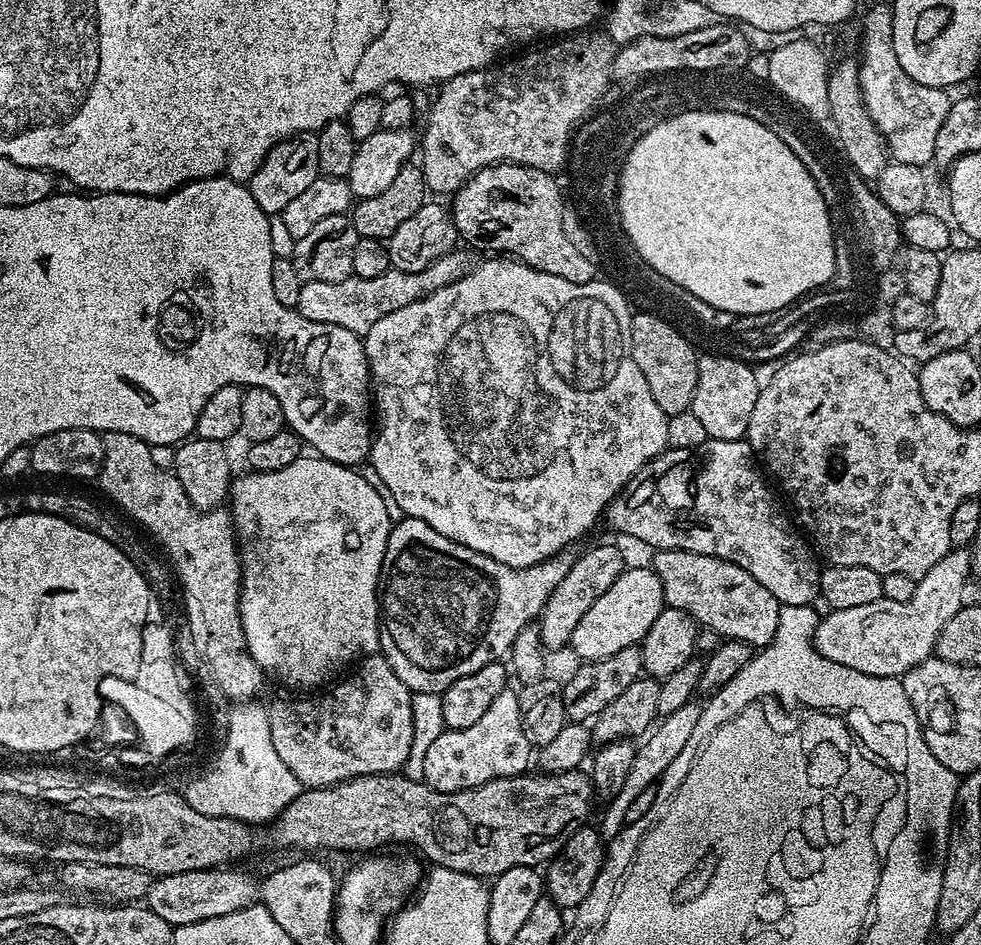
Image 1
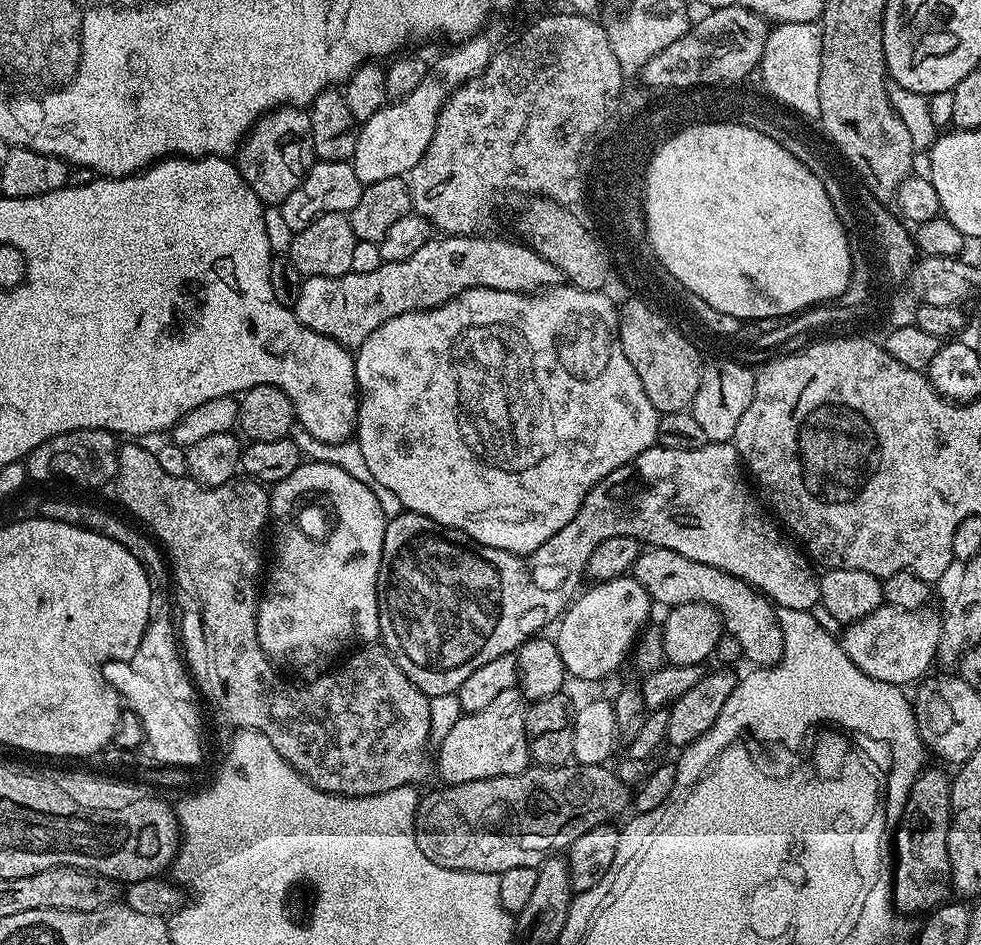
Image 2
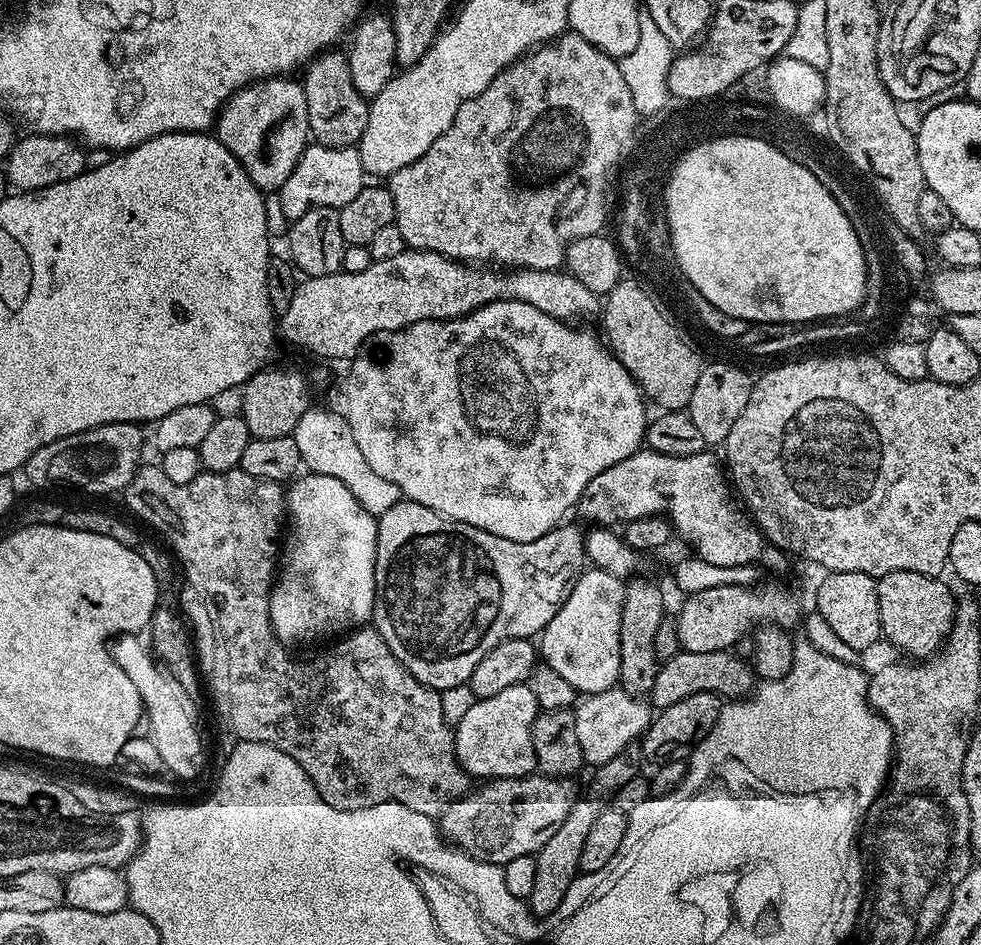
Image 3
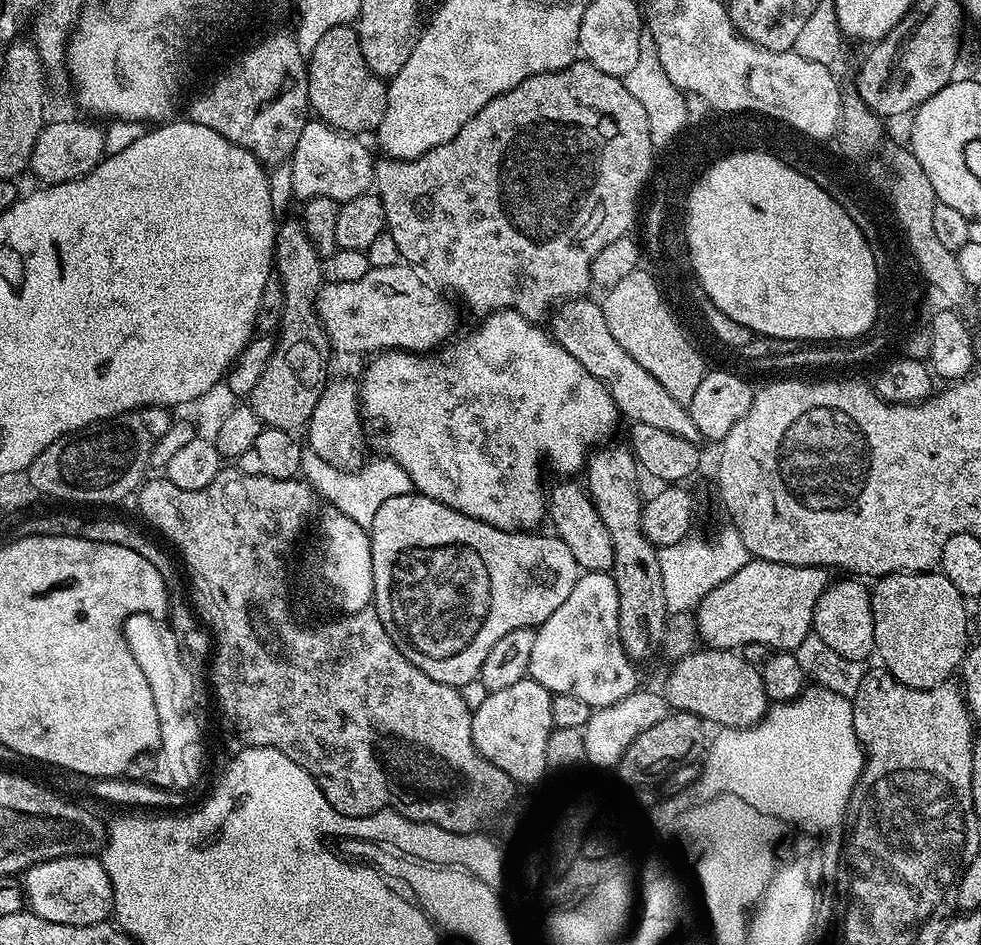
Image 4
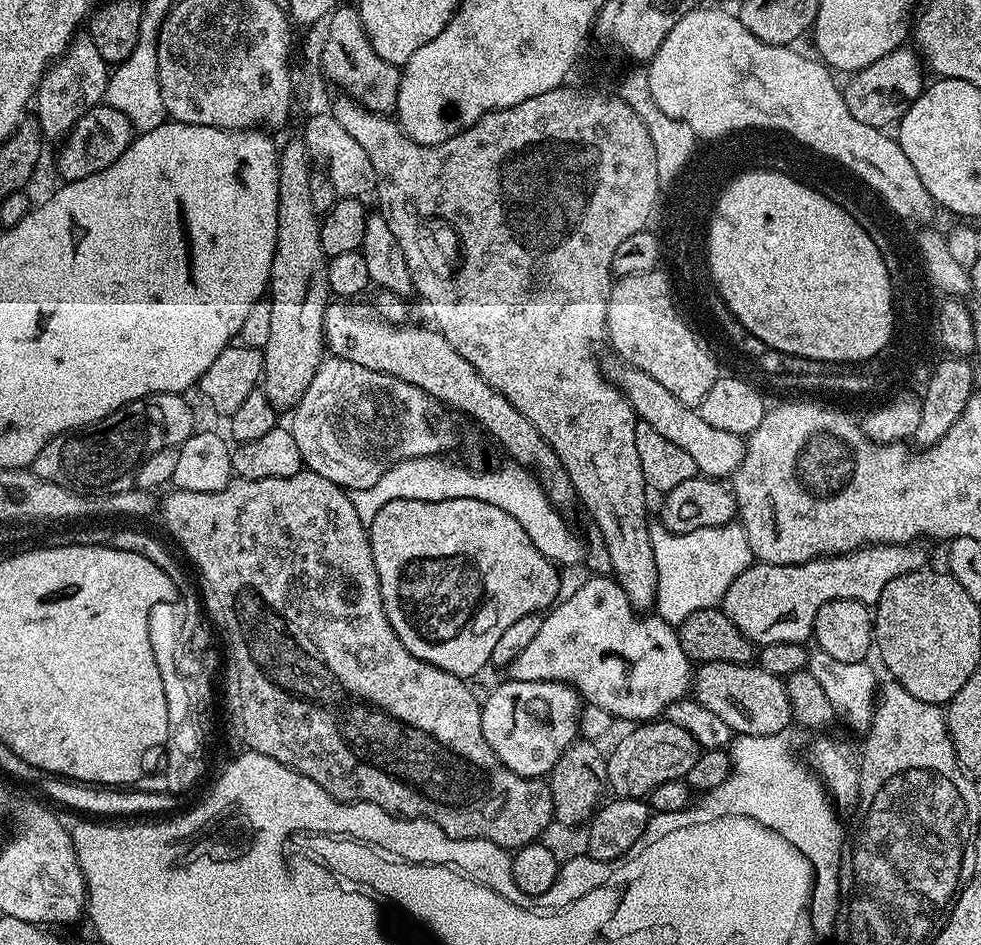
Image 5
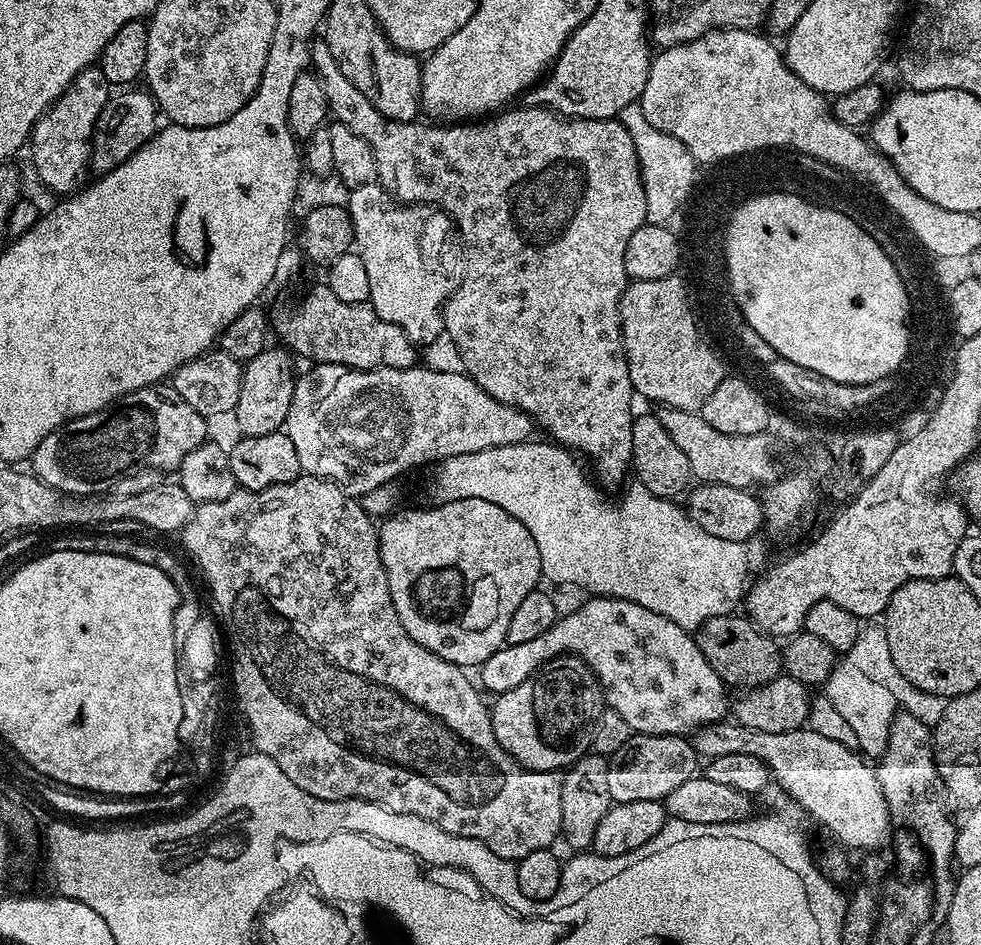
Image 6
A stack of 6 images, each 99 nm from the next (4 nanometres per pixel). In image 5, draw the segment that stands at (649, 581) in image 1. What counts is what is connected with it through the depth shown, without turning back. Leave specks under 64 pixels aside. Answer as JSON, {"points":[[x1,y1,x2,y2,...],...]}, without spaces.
{"points":[[605,574,605,576,592,576,585,584,578,585,568,597,566,596,544,616,542,627,538,629,538,635,530,641,530,646,526,646,526,650,522,650,522,654,518,654,518,658,514,658,514,662,508,664,506,669,507,679,517,680,518,682,556,680,559,684,571,684,587,703,606,710,614,718,620,719,621,716,624,720,632,720,631,722,651,722,663,717,670,704,689,695,694,668,687,654,682,650,679,631,673,625,667,624,661,616,641,614,632,608,630,606,630,598,626,598,622,586,615,578,608,574]]}

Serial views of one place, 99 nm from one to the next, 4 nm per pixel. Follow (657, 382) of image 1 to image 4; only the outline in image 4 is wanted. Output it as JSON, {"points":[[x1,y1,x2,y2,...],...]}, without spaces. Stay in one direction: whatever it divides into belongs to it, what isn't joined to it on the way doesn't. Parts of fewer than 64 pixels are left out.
{"points":[[643,267,635,268,626,274,626,278,621,278,614,287,603,293,606,326,610,326,610,334,614,334,618,346,622,346,622,350,626,350,626,354,630,354,638,366,644,367,646,374,654,374,659,384,670,393,670,398,687,406,704,377,700,360,697,360,696,353,688,347,680,330,676,328,679,321,666,296,660,293,656,285,657,277,651,271,644,271]]}

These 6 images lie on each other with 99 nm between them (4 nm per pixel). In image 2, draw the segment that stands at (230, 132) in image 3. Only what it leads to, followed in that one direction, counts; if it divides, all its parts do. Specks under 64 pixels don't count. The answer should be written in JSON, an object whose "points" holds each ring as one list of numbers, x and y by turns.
{"points":[[285,106,264,113,244,137,234,156,242,178,265,206,279,206,306,178,316,155,312,141,312,117,305,109]]}

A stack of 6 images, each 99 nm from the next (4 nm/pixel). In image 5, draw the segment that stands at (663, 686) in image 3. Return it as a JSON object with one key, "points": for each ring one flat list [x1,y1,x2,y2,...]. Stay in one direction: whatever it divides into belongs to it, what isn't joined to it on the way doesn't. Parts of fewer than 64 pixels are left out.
{"points":[[710,662,700,664,695,669,690,685,695,701,713,714,718,714,733,733,742,736,778,736,785,731,787,724,793,723,790,698,786,694,784,680,774,674,766,674,755,663,735,664,734,662]]}

